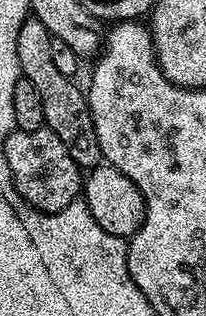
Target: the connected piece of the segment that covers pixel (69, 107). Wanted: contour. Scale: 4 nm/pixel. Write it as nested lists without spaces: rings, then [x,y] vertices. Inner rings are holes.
[[[34,17],[24,20],[22,29],[18,29],[18,65],[20,74],[23,78],[38,89],[42,96],[42,113],[44,122],[54,133],[58,133],[58,141],[66,145],[66,153],[74,157],[74,161],[82,169],[91,169],[101,166],[104,154],[102,145],[98,145],[98,135],[92,128],[92,114],[88,108],[88,96],[83,90],[75,87],[73,80],[64,75],[54,66],[54,60],[51,54],[50,45],[52,44],[52,35]]]

